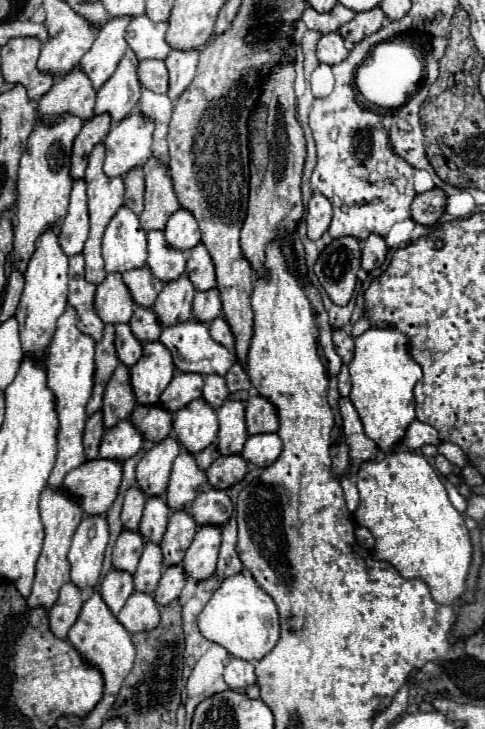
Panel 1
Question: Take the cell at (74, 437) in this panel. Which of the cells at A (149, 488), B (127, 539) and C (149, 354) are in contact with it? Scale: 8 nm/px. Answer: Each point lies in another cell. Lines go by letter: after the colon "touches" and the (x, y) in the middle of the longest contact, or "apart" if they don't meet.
A: apart
B: apart
C: apart

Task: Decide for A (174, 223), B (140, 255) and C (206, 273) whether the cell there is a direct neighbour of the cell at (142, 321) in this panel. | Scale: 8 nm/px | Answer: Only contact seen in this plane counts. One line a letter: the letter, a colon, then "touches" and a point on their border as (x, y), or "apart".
A: apart
B: apart
C: apart

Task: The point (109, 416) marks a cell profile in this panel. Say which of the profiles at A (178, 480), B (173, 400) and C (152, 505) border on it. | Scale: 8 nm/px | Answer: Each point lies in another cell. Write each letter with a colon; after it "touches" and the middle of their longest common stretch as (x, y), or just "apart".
A: apart
B: apart
C: apart

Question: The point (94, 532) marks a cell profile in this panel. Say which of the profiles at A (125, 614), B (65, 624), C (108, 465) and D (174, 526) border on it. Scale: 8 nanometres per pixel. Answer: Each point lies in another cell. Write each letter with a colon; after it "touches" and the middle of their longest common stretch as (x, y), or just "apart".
A: apart
B: touches (75, 584)
C: touches (94, 514)
D: apart

